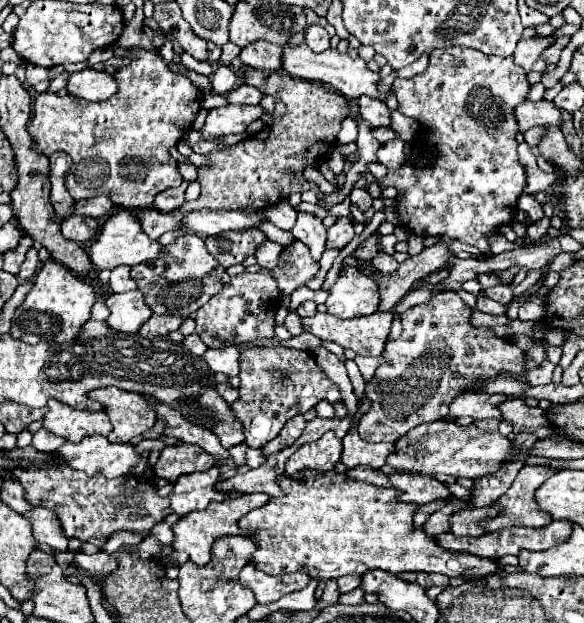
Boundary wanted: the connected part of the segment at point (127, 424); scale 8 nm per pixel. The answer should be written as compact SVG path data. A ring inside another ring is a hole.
M110 386L104 390L94 390L90 398L106 404L108 416L114 426L112 436L108 436L108 440L114 444L130 442L132 438L150 430L156 422L154 406L150 406L140 394Z

